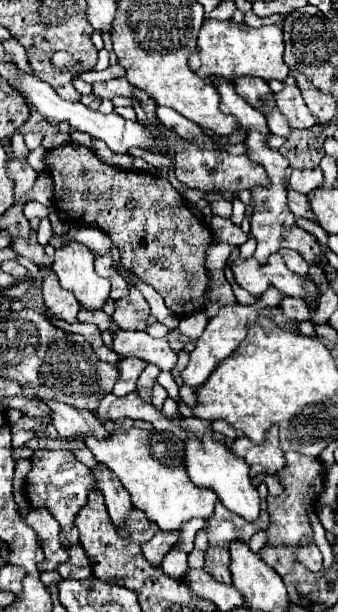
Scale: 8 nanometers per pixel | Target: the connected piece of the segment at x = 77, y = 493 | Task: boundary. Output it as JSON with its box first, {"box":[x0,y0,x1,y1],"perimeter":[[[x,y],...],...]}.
{"box":[26,450,96,546],"perimeter":[[[36,450],[32,456],[32,470],[26,476],[26,498],[32,508],[46,506],[46,510],[60,524],[60,538],[64,546],[78,544],[78,530],[74,526],[74,516],[86,504],[90,490],[96,490],[96,480],[88,466],[78,462],[68,450]]]}

